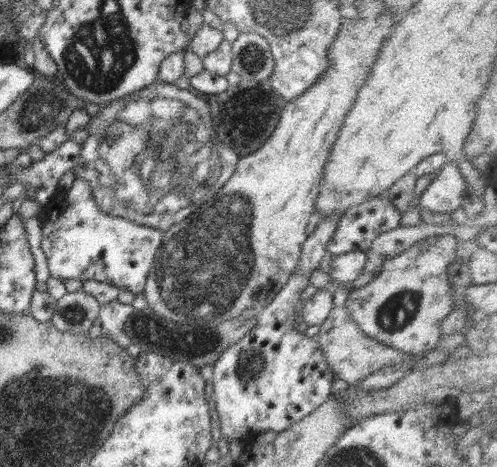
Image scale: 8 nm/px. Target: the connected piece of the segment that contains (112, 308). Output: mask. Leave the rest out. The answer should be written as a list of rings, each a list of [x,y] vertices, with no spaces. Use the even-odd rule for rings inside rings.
[[[117,299],[103,304],[99,310],[99,319],[103,328],[103,334],[112,338],[119,346],[125,349],[132,342],[124,330],[124,324],[133,313],[133,310],[134,307],[132,304],[123,304]]]

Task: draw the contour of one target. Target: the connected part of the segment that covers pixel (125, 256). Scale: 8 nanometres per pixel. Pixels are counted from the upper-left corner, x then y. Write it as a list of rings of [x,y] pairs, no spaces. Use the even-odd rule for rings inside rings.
[[[80,176],[76,177],[69,190],[60,189],[50,203],[42,206],[42,210],[44,210],[42,217],[46,223],[42,224],[41,247],[48,261],[50,276],[62,281],[74,278],[81,281],[94,279],[122,287],[124,290],[128,289],[134,294],[143,292],[148,273],[154,264],[154,256],[162,244],[160,230],[140,225],[135,218],[128,220],[109,216],[99,210],[88,182],[82,180]]]

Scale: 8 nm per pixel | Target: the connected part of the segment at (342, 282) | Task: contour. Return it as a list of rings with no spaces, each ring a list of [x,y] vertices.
[[[361,250],[334,255],[332,270],[328,272],[332,276],[334,286],[351,290],[353,282],[362,274],[367,258],[365,251]]]

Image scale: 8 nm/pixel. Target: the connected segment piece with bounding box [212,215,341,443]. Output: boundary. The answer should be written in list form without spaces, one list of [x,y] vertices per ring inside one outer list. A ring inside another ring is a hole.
[[[331,215],[326,219],[320,219],[318,226],[316,226],[315,231],[308,235],[306,238],[306,242],[302,244],[302,256],[300,256],[300,263],[298,264],[298,268],[296,268],[296,272],[290,276],[290,280],[286,282],[286,285],[282,287],[282,290],[278,292],[278,294],[270,301],[270,304],[266,305],[266,308],[263,308],[261,311],[257,312],[256,325],[250,329],[250,332],[246,333],[246,336],[242,337],[236,344],[230,346],[223,354],[214,362],[213,364],[213,394],[212,394],[212,408],[216,409],[218,412],[218,420],[220,420],[220,434],[222,438],[226,438],[226,440],[230,443],[231,440],[239,440],[241,436],[244,436],[247,432],[252,432],[252,434],[259,434],[261,432],[266,432],[266,430],[272,430],[272,432],[282,432],[286,430],[286,428],[290,428],[294,422],[298,422],[298,420],[302,420],[304,416],[308,416],[310,412],[314,412],[318,406],[322,406],[328,398],[330,398],[332,393],[332,381],[334,379],[334,374],[332,369],[327,364],[322,352],[320,352],[320,348],[318,348],[318,343],[315,339],[307,337],[305,334],[302,334],[298,328],[296,328],[297,321],[295,320],[294,314],[296,314],[296,304],[300,301],[300,295],[302,294],[304,288],[310,284],[308,277],[312,275],[312,271],[314,269],[320,268],[320,262],[322,261],[323,256],[326,254],[326,247],[328,241],[332,238],[334,231],[336,230],[336,225],[338,225],[339,218],[341,215]]]

